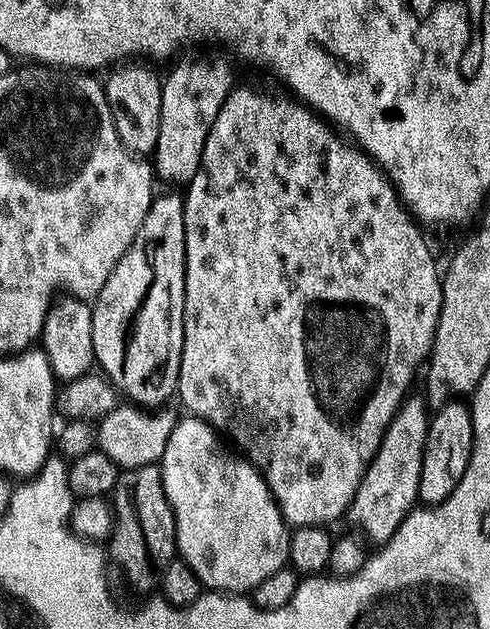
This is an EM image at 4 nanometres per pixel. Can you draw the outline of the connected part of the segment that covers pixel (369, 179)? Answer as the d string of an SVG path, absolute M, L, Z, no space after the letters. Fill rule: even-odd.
M234 87L227 95L219 115L215 115L215 123L211 123L199 171L184 190L183 351L176 396L181 397L185 404L186 414L198 417L217 430L218 434L228 438L261 473L286 525L324 526L329 523L325 521L346 516L355 491L367 471L369 460L381 446L383 435L397 413L397 408L412 390L409 388L413 385L413 369L420 370L433 350L435 327L439 323L441 310L442 274L421 234L422 226L407 212L396 189L378 169L373 158L356 144L348 140L340 141L337 138L338 130L314 113L308 105L292 96L284 96L272 97L257 89Z

